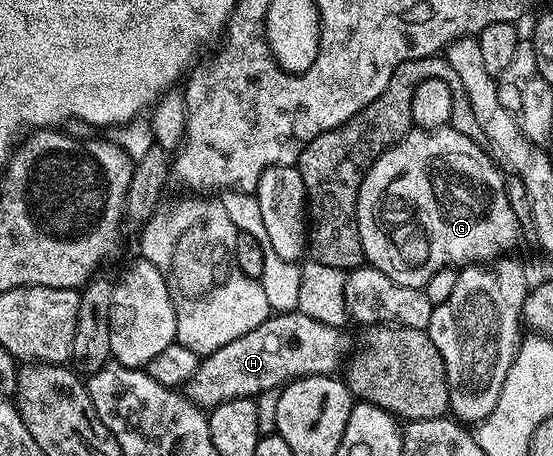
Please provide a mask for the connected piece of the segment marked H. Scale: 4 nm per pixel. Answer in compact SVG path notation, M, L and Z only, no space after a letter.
M300 312L274 313L266 322L259 324L259 328L251 328L247 336L239 336L239 340L231 340L231 344L223 344L223 348L204 355L197 363L195 376L191 376L191 380L185 383L183 393L193 405L212 408L227 400L256 399L258 396L268 395L294 378L304 378L306 374L332 375L336 371L333 369L342 365L343 355L346 353L340 333L342 331L338 327L320 323Z

